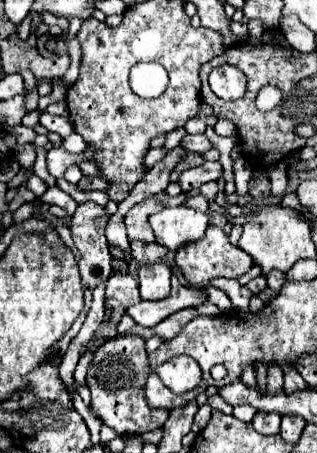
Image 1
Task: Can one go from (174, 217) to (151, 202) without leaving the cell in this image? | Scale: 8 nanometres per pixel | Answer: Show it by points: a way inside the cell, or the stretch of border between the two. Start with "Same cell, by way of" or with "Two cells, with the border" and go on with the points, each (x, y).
Two cells, with the border (156, 241), (154, 232), (152, 231), (151, 225), (149, 224), (149, 218), (153, 214), (156, 214), (157, 212), (164, 210), (166, 207)

